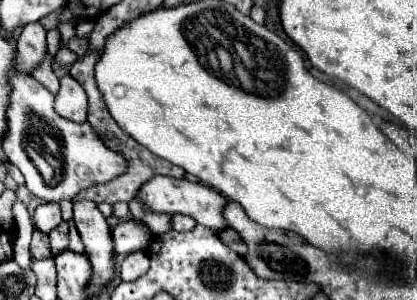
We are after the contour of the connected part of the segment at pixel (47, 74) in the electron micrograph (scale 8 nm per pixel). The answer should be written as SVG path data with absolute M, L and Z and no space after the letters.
M47 52L47 56L43 58L41 64L37 64L37 68L33 68L31 76L37 78L37 82L41 82L49 92L57 92L59 90L59 78L55 76L55 72L51 70L51 62L53 62L53 54Z

